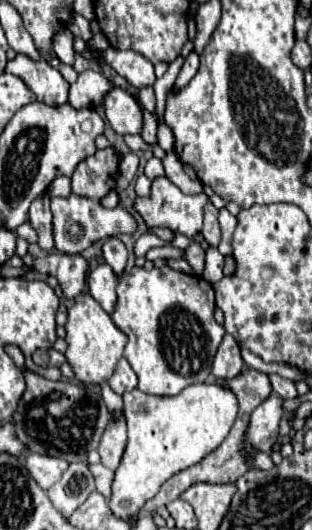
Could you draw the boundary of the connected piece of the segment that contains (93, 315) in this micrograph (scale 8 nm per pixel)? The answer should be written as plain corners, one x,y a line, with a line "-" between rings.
83,293
75,299
75,305
69,309
69,321
65,329
65,341
69,345
65,357
75,371
75,377
85,385
97,385
99,381
109,379
115,369
115,361
119,361
119,357
123,355
123,347
127,345
127,335
111,321
111,315
105,313
103,307
89,293

